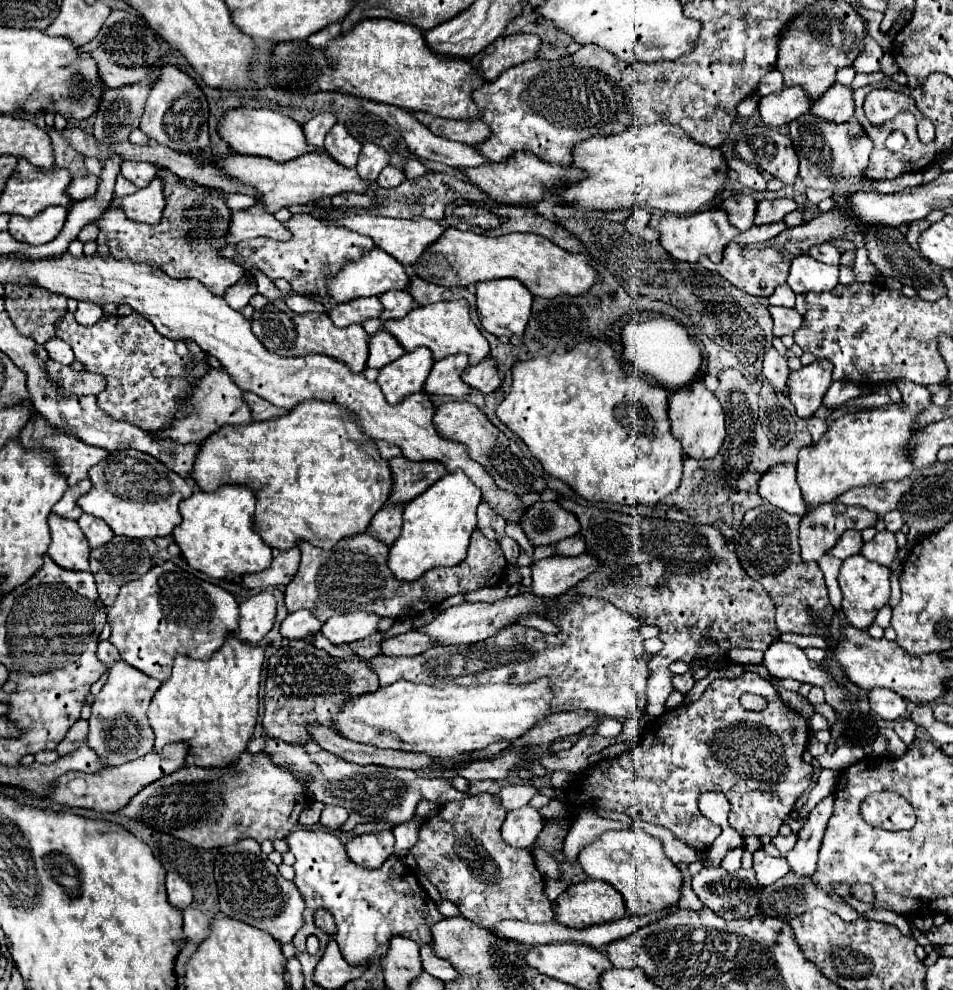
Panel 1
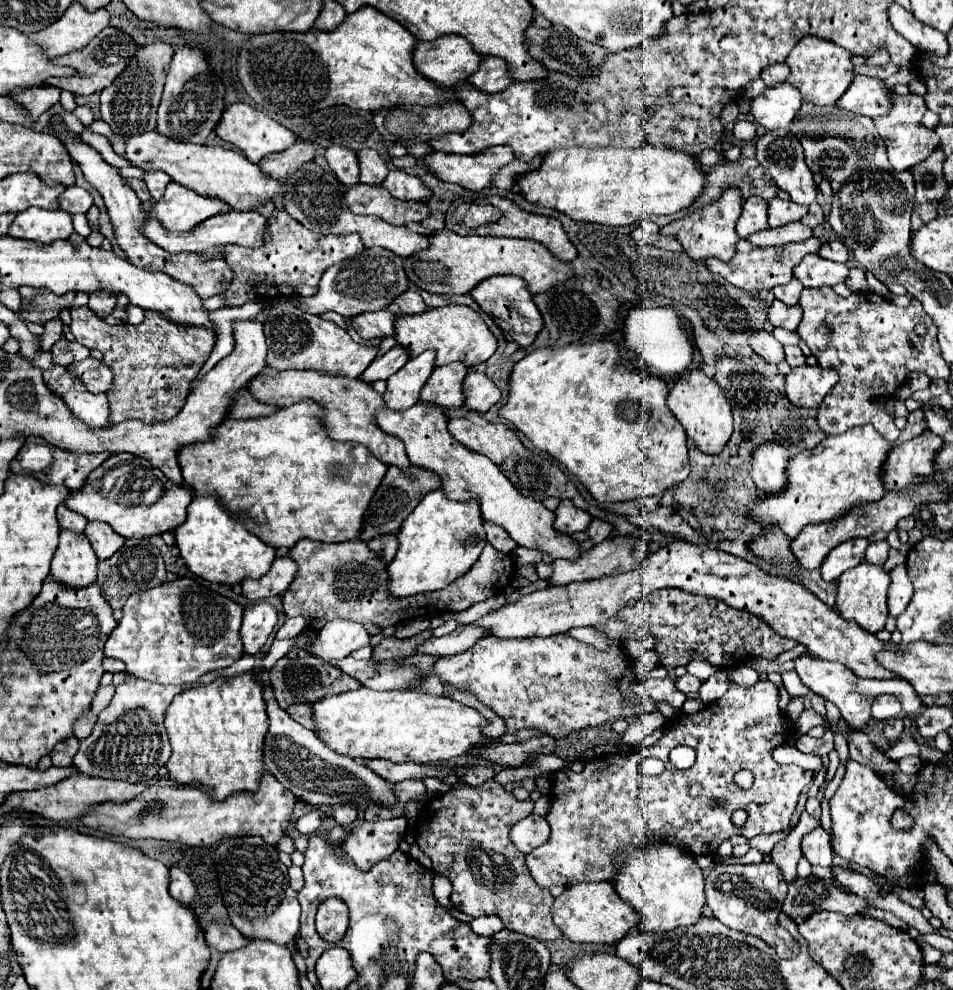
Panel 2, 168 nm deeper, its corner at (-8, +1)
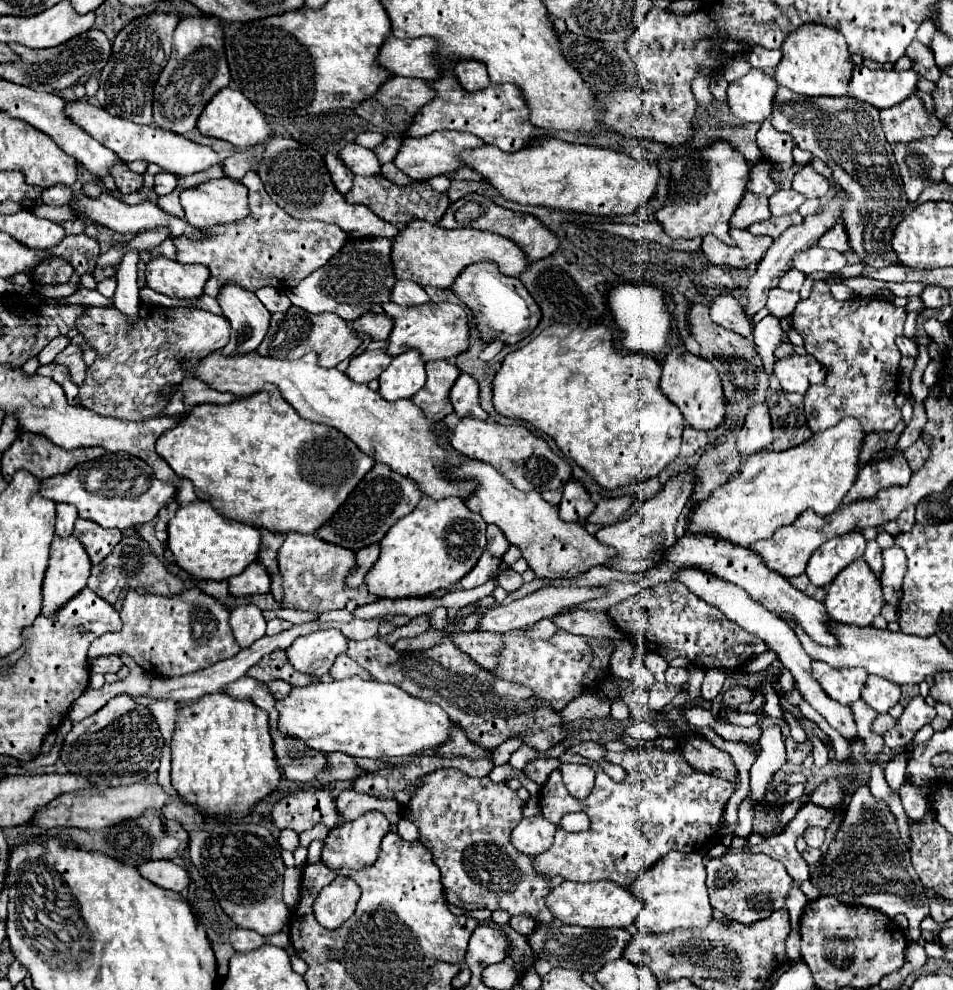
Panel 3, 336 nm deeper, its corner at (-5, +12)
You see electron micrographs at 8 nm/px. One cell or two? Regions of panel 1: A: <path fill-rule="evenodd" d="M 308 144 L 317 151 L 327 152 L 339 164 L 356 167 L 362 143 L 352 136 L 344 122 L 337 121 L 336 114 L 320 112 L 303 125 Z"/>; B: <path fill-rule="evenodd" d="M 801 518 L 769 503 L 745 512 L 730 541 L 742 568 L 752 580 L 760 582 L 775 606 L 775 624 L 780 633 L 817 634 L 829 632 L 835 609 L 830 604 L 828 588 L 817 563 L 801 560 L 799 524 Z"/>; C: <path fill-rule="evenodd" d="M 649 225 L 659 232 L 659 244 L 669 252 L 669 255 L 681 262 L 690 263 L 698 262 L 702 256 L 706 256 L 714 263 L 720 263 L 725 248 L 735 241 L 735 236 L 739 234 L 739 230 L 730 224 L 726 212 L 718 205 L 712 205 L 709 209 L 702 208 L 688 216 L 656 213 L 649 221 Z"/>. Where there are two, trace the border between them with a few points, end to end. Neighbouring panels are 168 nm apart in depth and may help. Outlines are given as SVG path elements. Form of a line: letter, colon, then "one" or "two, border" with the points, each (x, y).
A: two, border (336, 120), (325, 134), (323, 140), (324, 149)
B: one
C: one

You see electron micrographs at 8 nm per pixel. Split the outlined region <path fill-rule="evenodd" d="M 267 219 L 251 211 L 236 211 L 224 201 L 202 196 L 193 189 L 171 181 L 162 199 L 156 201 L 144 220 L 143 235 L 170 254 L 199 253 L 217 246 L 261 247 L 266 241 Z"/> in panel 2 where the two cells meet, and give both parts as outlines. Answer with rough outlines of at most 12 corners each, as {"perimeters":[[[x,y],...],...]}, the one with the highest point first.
{"perimeters":[[[171,181],[151,210],[163,227],[185,232],[233,211]],[[230,211],[190,231],[170,231],[152,214],[143,235],[170,254],[217,246],[261,247],[267,219]]]}

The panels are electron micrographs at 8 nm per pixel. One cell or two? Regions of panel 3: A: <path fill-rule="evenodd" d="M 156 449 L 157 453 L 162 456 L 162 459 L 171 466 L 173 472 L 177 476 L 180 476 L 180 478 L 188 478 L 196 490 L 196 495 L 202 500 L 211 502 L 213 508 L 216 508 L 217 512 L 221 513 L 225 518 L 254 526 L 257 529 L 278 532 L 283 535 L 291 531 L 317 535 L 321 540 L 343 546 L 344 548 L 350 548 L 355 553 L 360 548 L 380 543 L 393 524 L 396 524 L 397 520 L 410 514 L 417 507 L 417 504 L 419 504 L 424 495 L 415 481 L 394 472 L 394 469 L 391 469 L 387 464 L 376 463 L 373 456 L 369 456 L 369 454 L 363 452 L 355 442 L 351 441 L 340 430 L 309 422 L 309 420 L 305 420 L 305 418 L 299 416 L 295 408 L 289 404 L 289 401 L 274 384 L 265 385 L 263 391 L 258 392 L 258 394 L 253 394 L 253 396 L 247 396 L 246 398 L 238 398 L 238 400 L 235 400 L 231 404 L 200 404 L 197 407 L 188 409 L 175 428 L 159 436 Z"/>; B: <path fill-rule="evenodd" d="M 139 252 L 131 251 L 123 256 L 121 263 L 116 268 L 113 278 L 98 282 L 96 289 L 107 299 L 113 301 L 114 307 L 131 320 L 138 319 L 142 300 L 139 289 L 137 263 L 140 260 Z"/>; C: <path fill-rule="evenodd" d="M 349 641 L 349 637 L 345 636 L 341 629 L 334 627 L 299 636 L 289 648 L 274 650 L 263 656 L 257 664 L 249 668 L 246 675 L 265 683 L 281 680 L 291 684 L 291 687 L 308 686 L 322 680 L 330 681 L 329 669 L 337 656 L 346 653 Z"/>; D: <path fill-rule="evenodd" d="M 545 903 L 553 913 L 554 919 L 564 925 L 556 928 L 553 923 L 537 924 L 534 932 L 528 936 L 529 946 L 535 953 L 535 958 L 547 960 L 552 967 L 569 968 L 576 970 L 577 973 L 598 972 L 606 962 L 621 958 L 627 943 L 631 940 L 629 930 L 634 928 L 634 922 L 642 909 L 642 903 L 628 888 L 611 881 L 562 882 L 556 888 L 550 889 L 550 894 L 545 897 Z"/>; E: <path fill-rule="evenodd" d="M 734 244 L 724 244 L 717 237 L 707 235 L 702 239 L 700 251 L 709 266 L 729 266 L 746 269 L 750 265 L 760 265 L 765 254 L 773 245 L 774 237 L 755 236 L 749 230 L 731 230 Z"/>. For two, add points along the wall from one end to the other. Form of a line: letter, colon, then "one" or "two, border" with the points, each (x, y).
A: two, border (376, 463), (362, 477), (360, 482), (347, 496), (347, 499), (316, 534)
B: two, border (115, 273), (116, 288), (111, 299)
C: two, border (286, 649), (288, 661), (299, 671), (304, 671), (317, 678), (327, 676)
D: two, border (564, 925), (571, 924), (595, 928), (621, 927), (628, 930)
E: one

